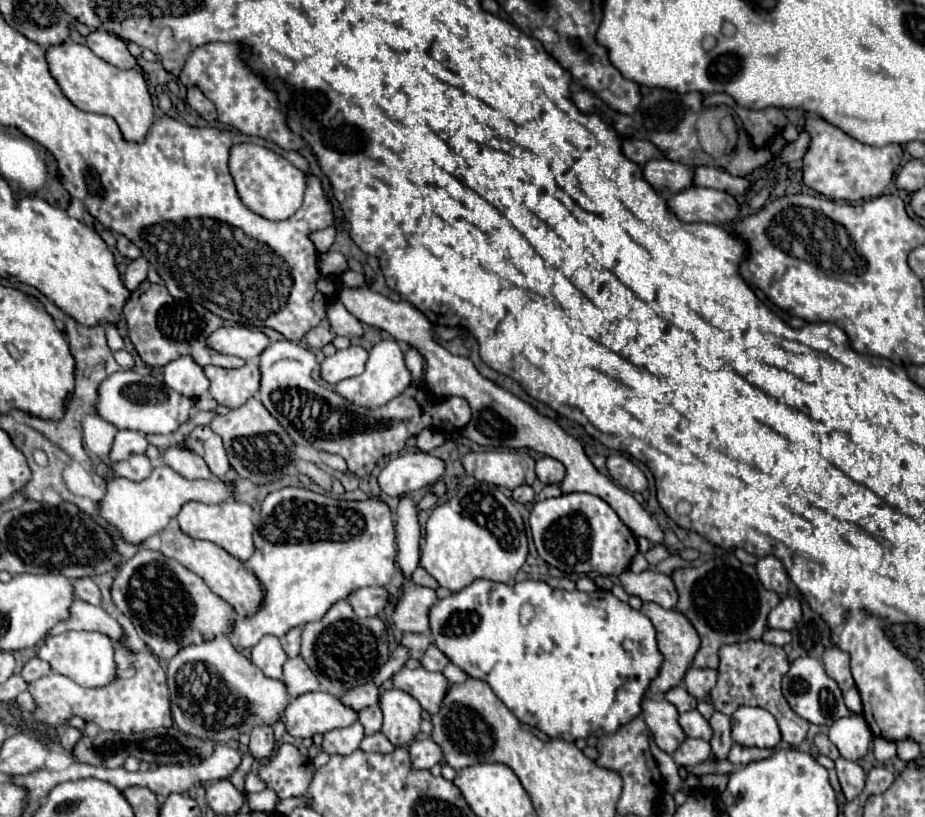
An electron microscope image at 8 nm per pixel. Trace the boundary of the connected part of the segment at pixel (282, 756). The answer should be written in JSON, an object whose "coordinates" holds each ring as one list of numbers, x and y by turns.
{"coordinates":[[280,744,276,756,260,766,260,778,268,788,276,790,280,798,302,796,314,776,310,758,300,754,294,744]]}

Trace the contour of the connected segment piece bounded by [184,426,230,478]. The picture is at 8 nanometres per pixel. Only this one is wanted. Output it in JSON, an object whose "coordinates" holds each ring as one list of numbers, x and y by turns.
{"coordinates":[[210,426,194,428,190,432,190,436,186,438,184,446,194,450,196,454,200,454,206,460,206,464,214,476,224,478,226,472,230,470,230,462,228,462,226,450,222,446,222,438]]}

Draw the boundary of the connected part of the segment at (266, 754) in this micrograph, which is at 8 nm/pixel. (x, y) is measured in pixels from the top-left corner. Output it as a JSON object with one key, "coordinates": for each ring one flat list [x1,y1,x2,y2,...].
{"coordinates":[[270,726,252,728,248,750,250,750,250,754,252,754,256,760,270,758,270,756,274,754,274,734,272,734,272,728,270,728]]}

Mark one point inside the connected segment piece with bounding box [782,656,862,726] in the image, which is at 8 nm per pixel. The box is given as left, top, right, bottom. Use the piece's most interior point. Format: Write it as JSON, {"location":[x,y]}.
{"location":[811,694]}

